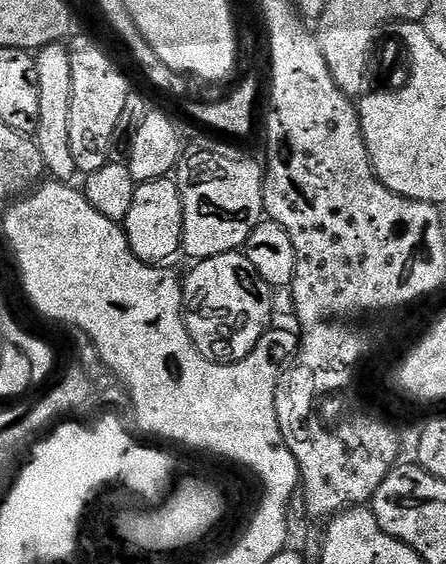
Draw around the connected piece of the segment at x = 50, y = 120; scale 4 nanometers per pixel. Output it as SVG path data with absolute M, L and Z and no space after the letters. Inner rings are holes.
M65 43L45 45L36 50L39 79L39 127L35 140L43 155L45 172L52 180L72 182L78 176L75 158L71 156L71 55Z

